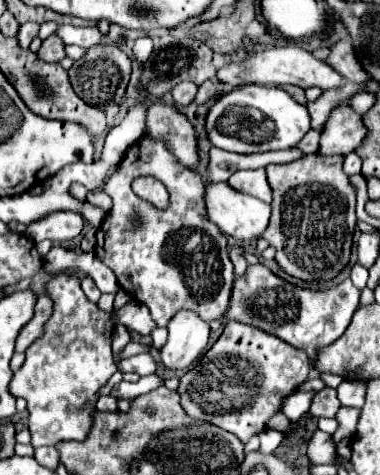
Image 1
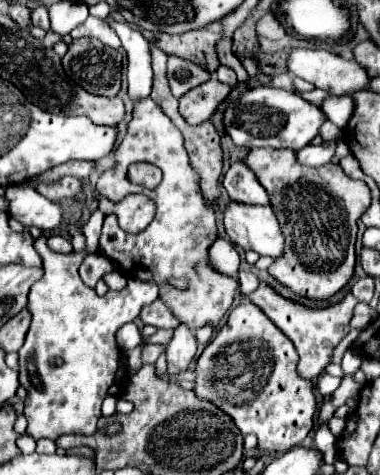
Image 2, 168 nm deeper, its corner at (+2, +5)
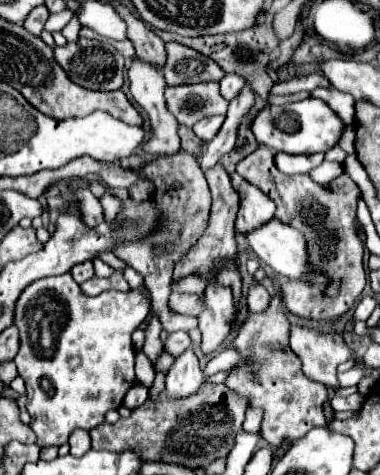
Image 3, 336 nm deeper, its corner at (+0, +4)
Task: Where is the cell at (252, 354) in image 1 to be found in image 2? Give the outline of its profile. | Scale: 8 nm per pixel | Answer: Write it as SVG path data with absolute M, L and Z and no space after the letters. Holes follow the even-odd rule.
M242 301L198 357L194 391L230 415L242 435L256 435L260 451L284 453L304 443L318 411L314 383L298 375L296 363L292 341L256 305ZM262 359L264 367L258 371L256 363Z

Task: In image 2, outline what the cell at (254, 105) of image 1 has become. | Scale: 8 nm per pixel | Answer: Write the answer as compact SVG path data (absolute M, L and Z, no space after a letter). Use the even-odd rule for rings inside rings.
M256 85L244 89L238 99L228 103L224 111L224 129L238 147L286 147L298 151L318 135L324 119L326 115L322 113L322 109L304 101L298 93L270 85Z

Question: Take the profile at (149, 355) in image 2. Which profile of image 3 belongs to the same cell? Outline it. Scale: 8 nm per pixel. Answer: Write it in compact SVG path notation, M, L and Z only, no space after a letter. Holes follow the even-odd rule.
M172 332L170 338L164 342L166 352L170 352L172 356L180 356L190 346L192 346L192 338L188 336L188 332Z

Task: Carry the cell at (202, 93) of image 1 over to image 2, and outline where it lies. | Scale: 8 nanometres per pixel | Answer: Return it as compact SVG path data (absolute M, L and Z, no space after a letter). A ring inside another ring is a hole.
M210 79L208 83L202 83L180 97L180 113L190 125L200 125L212 117L228 93L228 85L220 83L218 79Z

